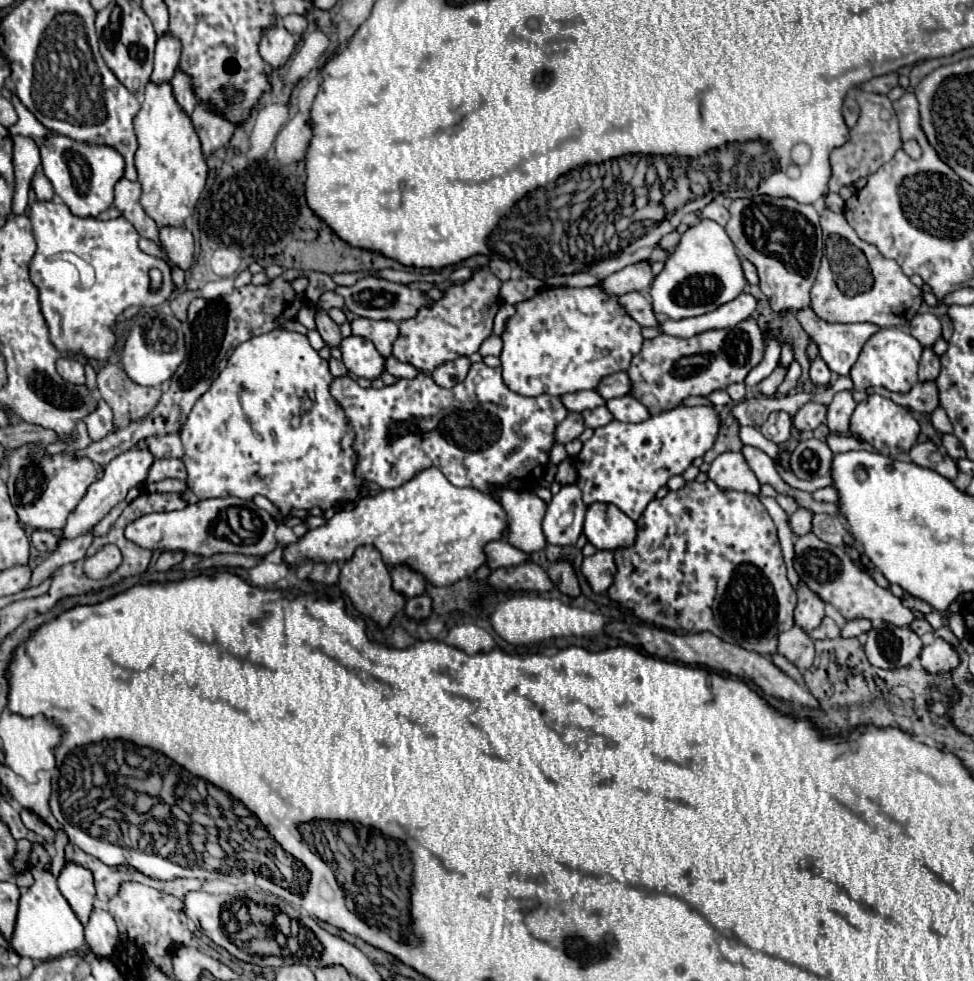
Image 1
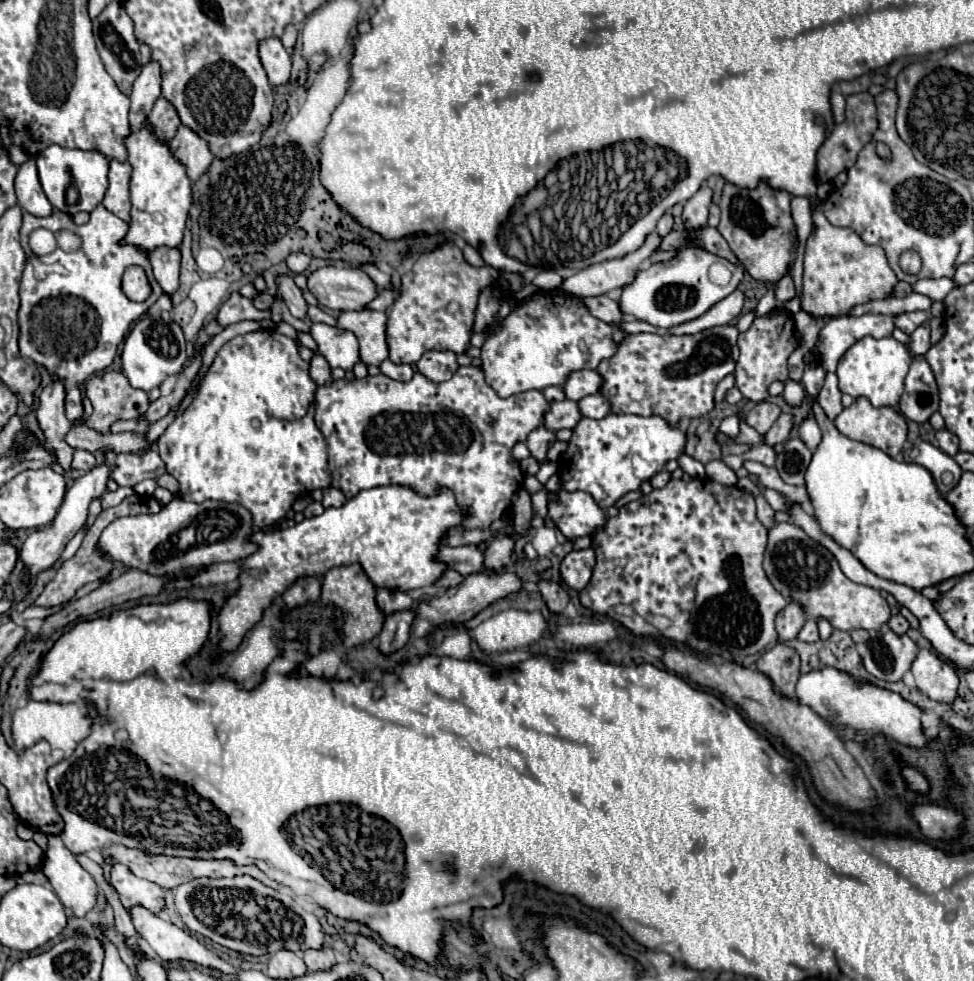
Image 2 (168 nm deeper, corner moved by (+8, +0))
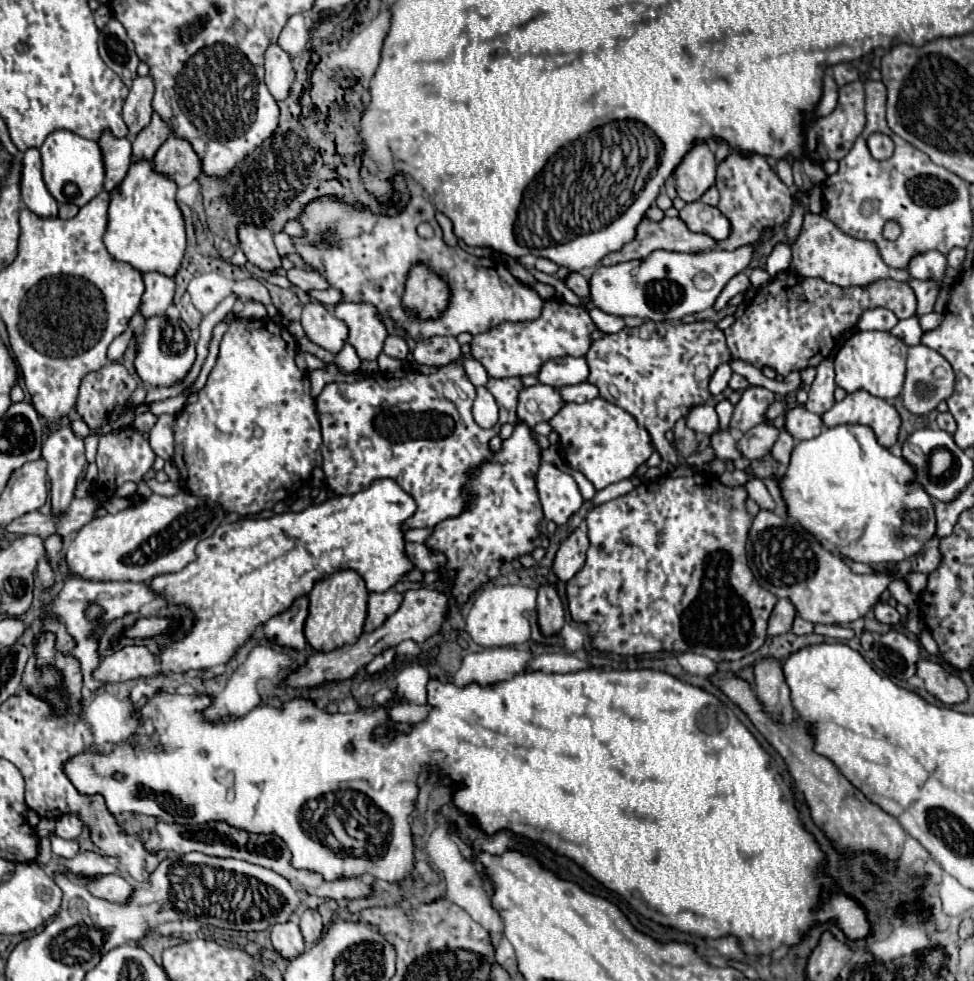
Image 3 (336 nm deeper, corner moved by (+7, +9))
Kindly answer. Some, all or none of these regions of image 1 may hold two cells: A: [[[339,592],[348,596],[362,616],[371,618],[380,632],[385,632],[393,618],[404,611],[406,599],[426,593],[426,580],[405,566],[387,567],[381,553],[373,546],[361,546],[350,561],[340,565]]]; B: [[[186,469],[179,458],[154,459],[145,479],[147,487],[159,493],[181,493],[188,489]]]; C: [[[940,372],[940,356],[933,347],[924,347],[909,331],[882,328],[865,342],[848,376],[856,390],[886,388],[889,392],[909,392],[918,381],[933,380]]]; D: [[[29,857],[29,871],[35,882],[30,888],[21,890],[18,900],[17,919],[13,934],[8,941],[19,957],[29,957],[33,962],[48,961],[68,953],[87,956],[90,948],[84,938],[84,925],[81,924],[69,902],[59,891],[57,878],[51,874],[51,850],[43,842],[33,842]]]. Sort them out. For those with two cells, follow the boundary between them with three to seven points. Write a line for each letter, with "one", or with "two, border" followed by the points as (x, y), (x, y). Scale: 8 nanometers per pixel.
A: two, border (390, 567), (391, 586), (405, 599)
B: two, border (184, 481), (175, 477), (166, 477), (151, 486)
C: two, border (924, 347), (917, 365), (918, 380)
D: one

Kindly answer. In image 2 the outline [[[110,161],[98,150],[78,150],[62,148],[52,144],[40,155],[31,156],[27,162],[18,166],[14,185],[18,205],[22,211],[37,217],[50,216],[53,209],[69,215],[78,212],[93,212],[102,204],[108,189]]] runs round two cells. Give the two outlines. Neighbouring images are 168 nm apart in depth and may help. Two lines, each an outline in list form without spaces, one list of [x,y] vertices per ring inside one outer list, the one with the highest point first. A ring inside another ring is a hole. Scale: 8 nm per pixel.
[[[52,144],[35,159],[41,187],[54,209],[74,215],[81,211],[91,213],[102,204],[108,189],[110,161],[100,151],[62,148]]]
[[[31,156],[27,162],[18,166],[14,185],[18,205],[23,212],[30,212],[37,217],[52,214],[54,206],[51,205],[41,187],[35,157]]]

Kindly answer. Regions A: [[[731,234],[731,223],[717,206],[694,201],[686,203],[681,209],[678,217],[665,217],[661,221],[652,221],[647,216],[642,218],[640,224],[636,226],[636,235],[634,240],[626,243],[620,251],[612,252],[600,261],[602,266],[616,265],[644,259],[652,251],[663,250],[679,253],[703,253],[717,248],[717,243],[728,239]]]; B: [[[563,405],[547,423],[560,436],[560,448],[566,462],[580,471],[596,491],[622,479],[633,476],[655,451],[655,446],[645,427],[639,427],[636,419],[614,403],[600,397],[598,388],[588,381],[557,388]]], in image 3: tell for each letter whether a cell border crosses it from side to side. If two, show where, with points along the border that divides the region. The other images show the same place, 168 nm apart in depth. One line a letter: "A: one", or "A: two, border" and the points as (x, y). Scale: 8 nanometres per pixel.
A: two, border (679, 215), (679, 218), (691, 230), (709, 234), (719, 241)
B: two, border (599, 396), (579, 403), (563, 402)

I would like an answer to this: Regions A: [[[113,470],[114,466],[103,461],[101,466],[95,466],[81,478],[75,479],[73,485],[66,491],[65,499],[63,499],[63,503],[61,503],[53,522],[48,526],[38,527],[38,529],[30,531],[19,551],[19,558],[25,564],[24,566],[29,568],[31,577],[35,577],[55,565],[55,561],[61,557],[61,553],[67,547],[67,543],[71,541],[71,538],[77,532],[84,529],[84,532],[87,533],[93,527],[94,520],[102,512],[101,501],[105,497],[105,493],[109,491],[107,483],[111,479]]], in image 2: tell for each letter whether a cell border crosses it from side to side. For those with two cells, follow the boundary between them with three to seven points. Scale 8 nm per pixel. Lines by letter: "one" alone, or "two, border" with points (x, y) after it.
A: two, border (100, 502), (95, 499), (88, 506), (84, 528)

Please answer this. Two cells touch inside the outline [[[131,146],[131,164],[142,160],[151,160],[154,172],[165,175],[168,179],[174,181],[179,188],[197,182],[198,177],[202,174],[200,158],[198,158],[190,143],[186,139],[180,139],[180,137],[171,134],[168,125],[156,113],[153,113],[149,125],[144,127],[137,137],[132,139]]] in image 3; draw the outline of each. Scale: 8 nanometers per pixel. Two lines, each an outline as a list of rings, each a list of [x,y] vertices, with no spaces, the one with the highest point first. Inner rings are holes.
[[[153,113],[149,125],[132,139],[131,164],[142,160],[152,160],[169,135],[171,135],[171,131],[168,125],[160,119],[159,115]]]
[[[174,134],[169,135],[162,143],[151,161],[154,172],[165,175],[179,188],[197,182],[198,177],[202,174],[200,158],[190,143],[186,139],[175,137]]]

